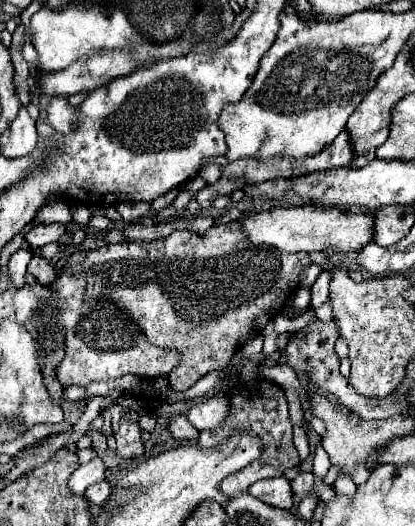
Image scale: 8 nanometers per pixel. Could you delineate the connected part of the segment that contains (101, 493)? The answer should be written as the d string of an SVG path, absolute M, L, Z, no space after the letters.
M107 480L97 482L97 484L93 484L93 486L89 486L89 488L87 488L85 496L89 498L89 502L103 506L103 504L107 502L107 498L111 496L111 484L109 484Z

